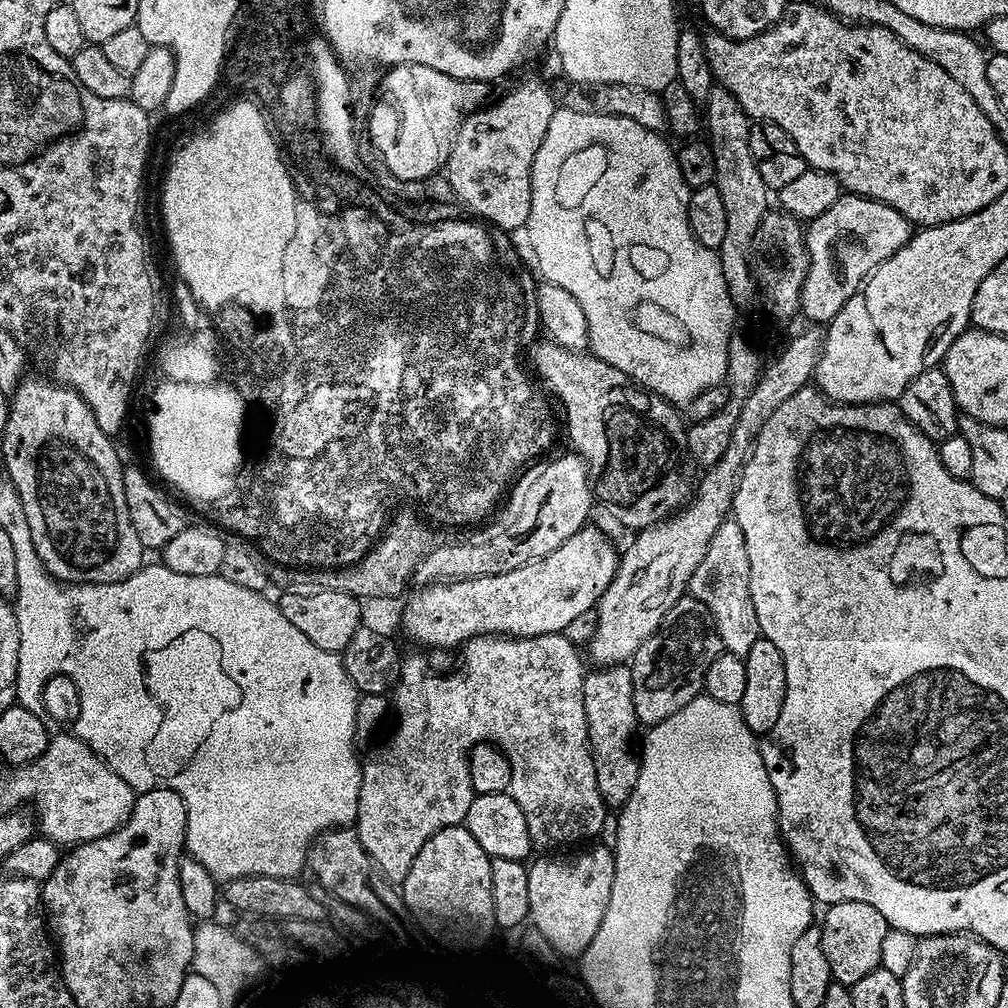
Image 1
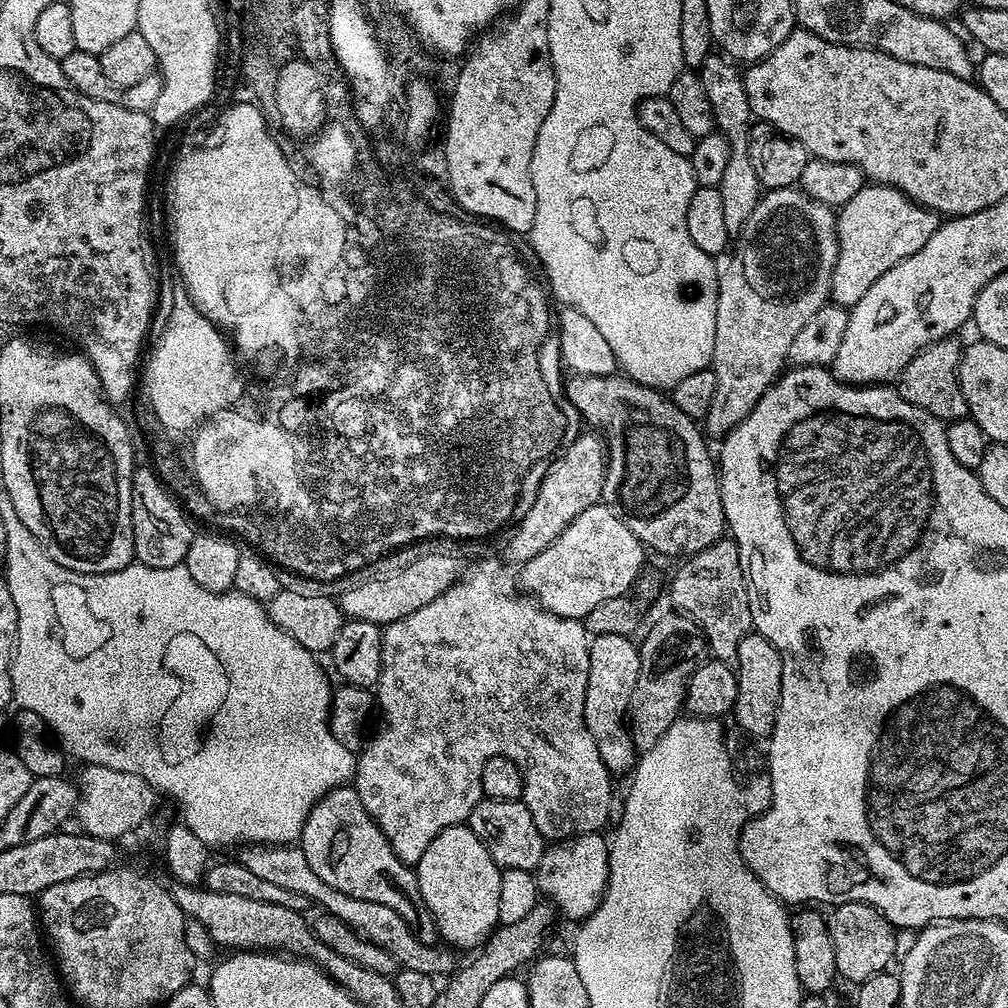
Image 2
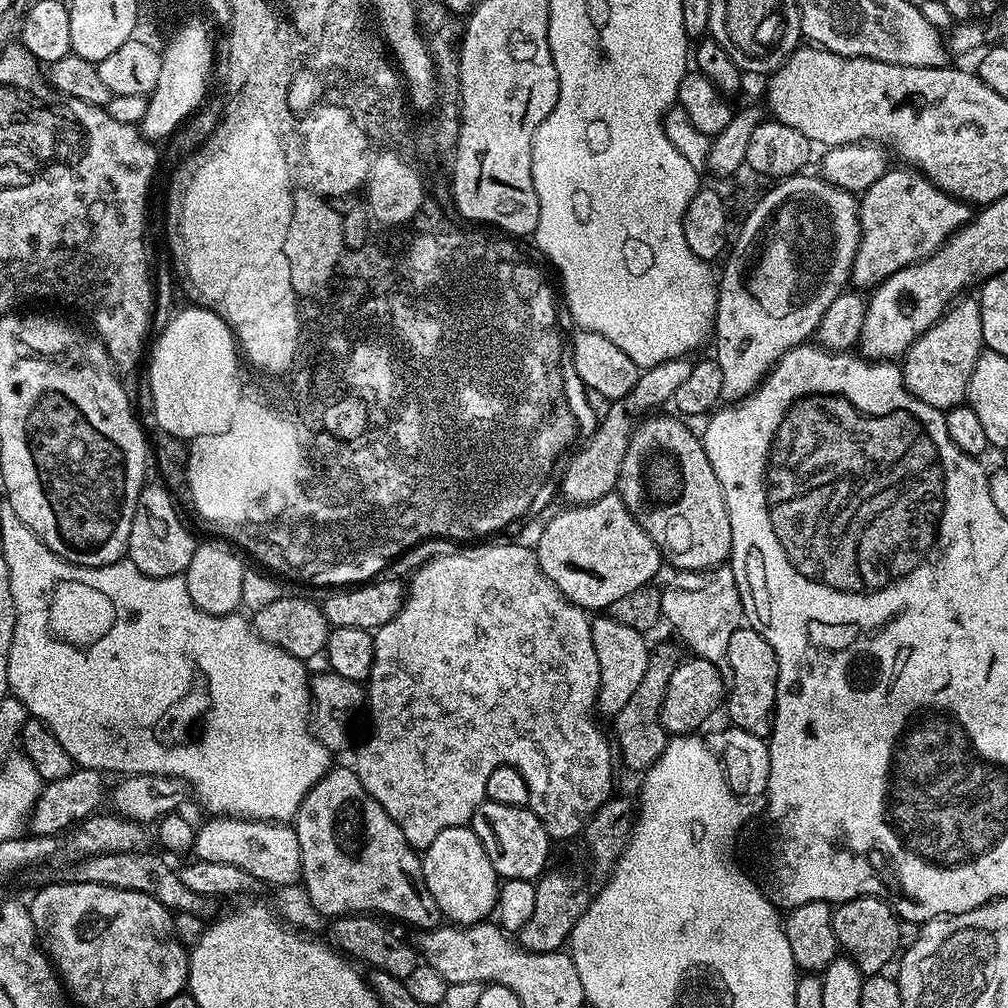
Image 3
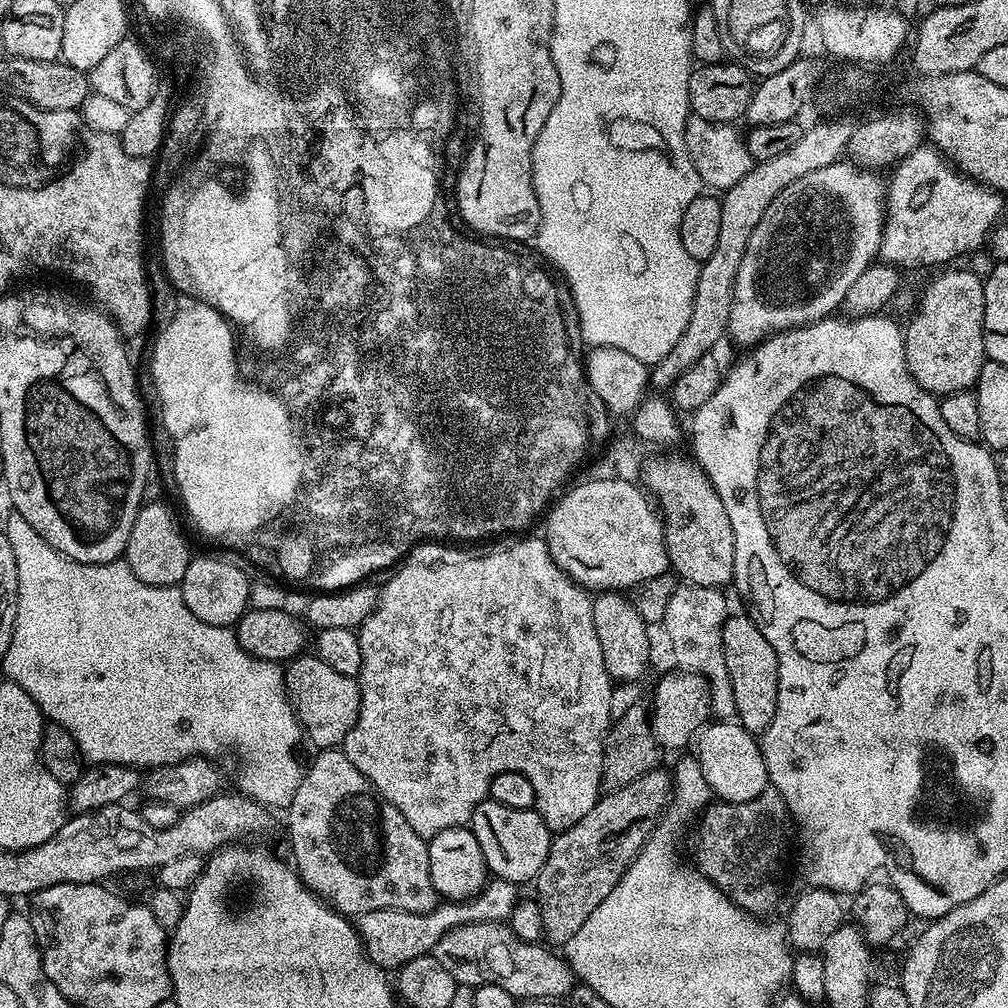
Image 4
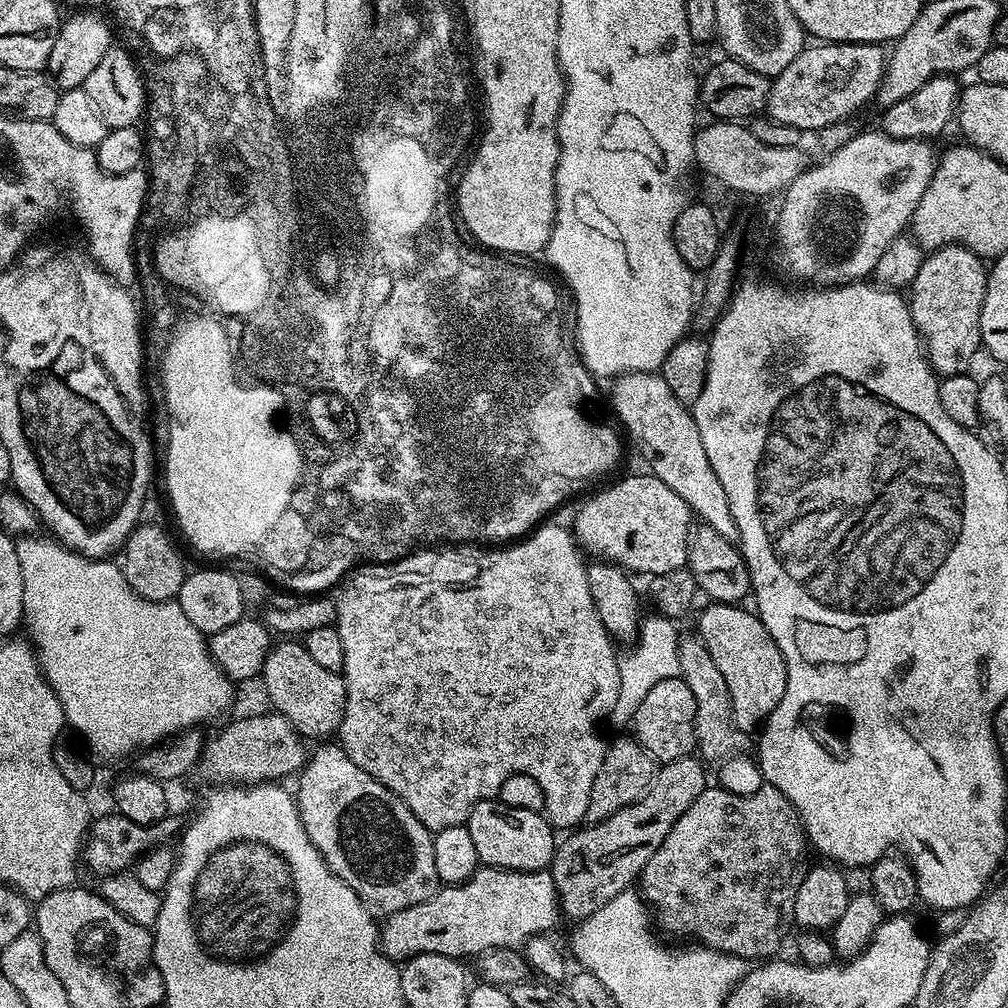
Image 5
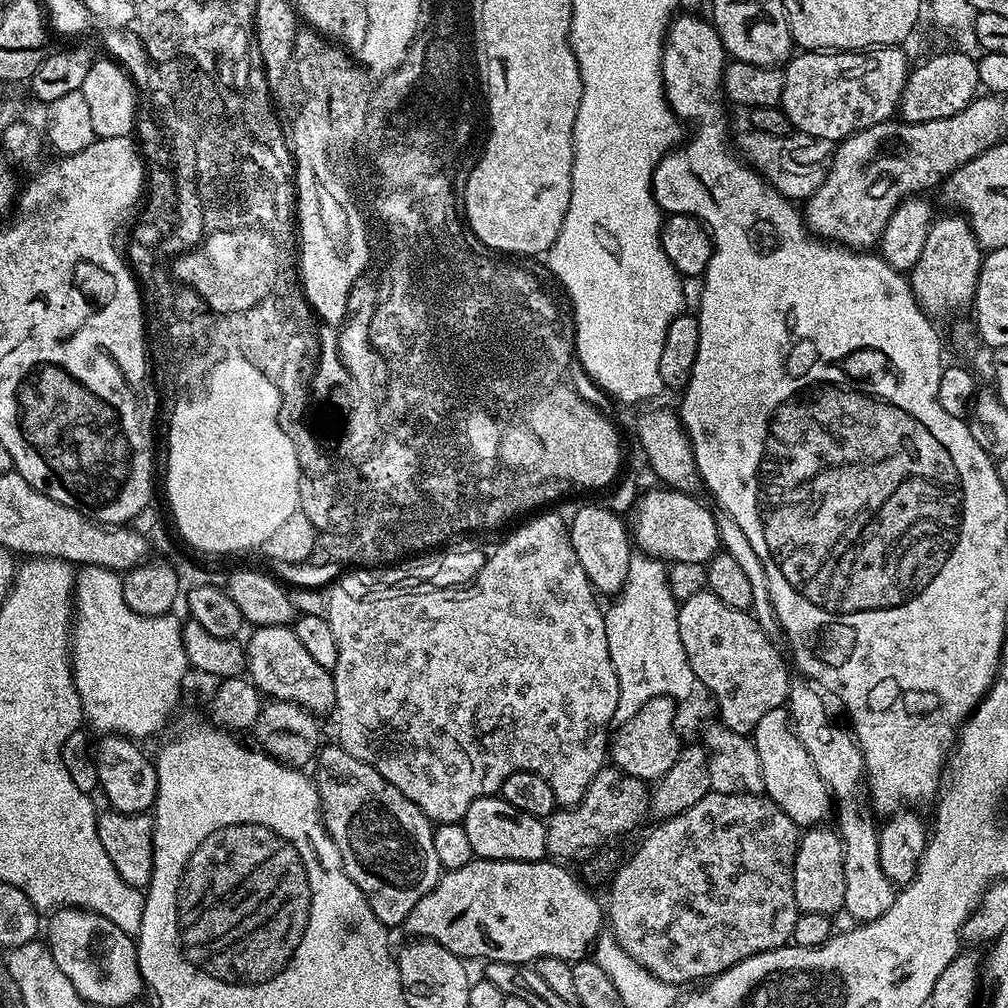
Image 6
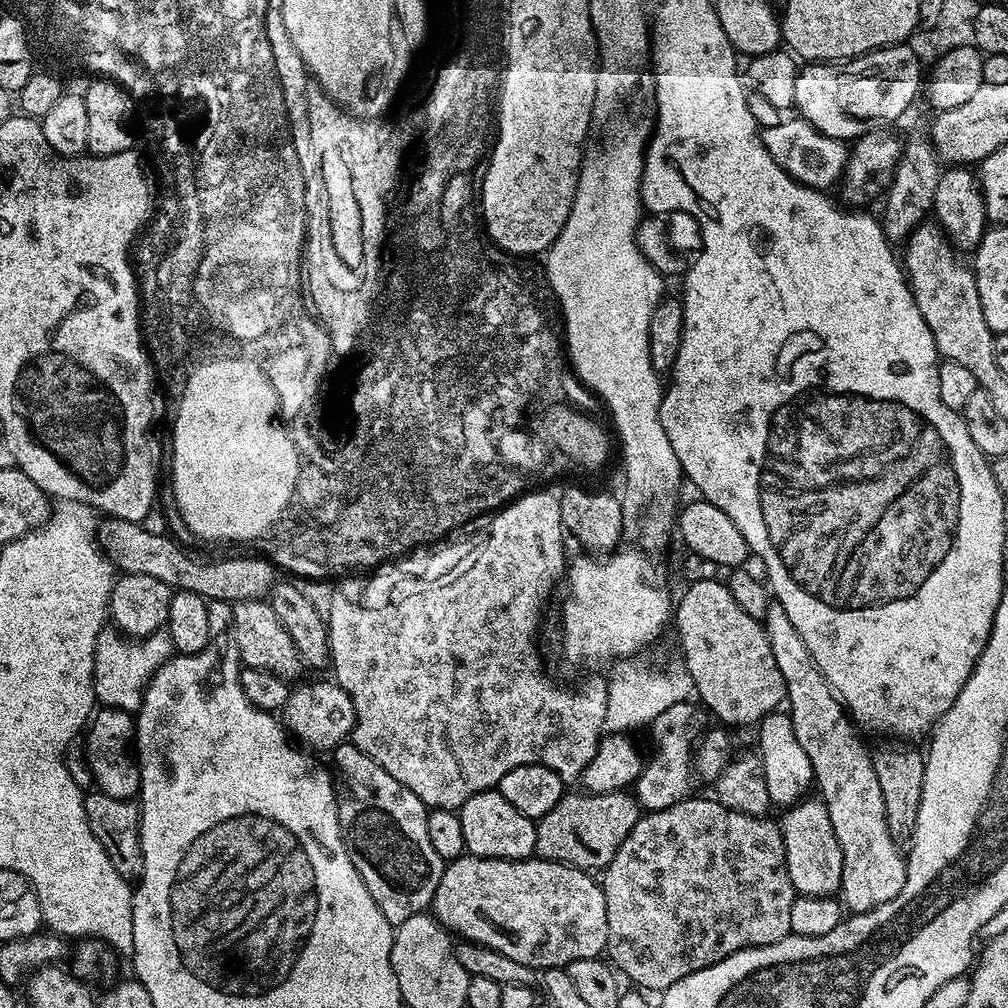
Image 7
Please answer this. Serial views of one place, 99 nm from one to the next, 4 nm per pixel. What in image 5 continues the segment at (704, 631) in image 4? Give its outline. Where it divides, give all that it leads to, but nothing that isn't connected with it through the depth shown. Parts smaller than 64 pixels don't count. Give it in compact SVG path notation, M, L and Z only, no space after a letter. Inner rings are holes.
M685 635L681 639L679 662L679 677L686 682L686 686L690 686L690 694L694 694L694 702L696 703L694 734L699 755L705 761L723 762L729 757L747 753L749 751L747 749L748 740L750 740L749 733L736 729L736 723L732 717L730 690L726 690L726 678L722 678L718 666L714 666L714 658L710 658L710 650L706 650L699 635Z

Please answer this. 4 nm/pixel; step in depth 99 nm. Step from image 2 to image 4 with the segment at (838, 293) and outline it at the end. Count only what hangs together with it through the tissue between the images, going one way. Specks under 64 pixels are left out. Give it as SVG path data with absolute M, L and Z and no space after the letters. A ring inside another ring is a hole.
M925 142L925 143L921 144L920 147L915 148L914 151L912 151L909 154L908 157L906 157L904 160L900 161L899 164L895 165L895 167L893 167L891 169L890 175L892 175L892 180L891 180L891 176L890 176L890 179L887 181L887 184L886 184L886 219L884 222L884 233L882 234L882 242L880 243L880 251L878 253L879 259L881 261L883 261L883 263L885 263L885 264L894 264L894 265L896 265L897 268L899 268L901 270L907 270L907 268L916 268L916 267L920 267L920 268L932 268L933 267L932 269L935 269L937 266L947 265L949 262L952 262L952 261L947 262L947 260L952 260L955 258L955 256L962 255L963 252L974 251L975 248L978 247L979 244L983 242L983 240L985 243L986 237L989 235L989 233L991 233L992 229L996 227L998 221L1001 219L1002 213L1000 213L1000 211L1002 211L1004 208L1005 197L1003 195L1001 195L1001 193L999 193L991 188L988 188L986 185L980 184L978 181L973 180L972 177L965 176L963 172L957 170L955 167L950 166L949 161L947 159L945 159L945 157L941 153L940 149L933 146L931 143Z

